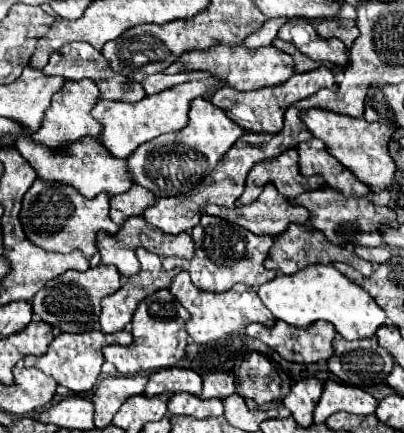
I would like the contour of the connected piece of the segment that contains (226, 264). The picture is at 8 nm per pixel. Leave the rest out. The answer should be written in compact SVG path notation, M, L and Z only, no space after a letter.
M202 215L200 223L192 229L192 239L196 245L194 257L190 261L184 259L162 259L164 269L184 269L190 273L192 283L198 289L206 291L228 291L236 283L246 283L250 287L260 287L266 281L272 281L276 277L276 271L268 271L264 267L266 259L266 241L262 241L262 235L254 235L234 223L226 223L224 219Z

